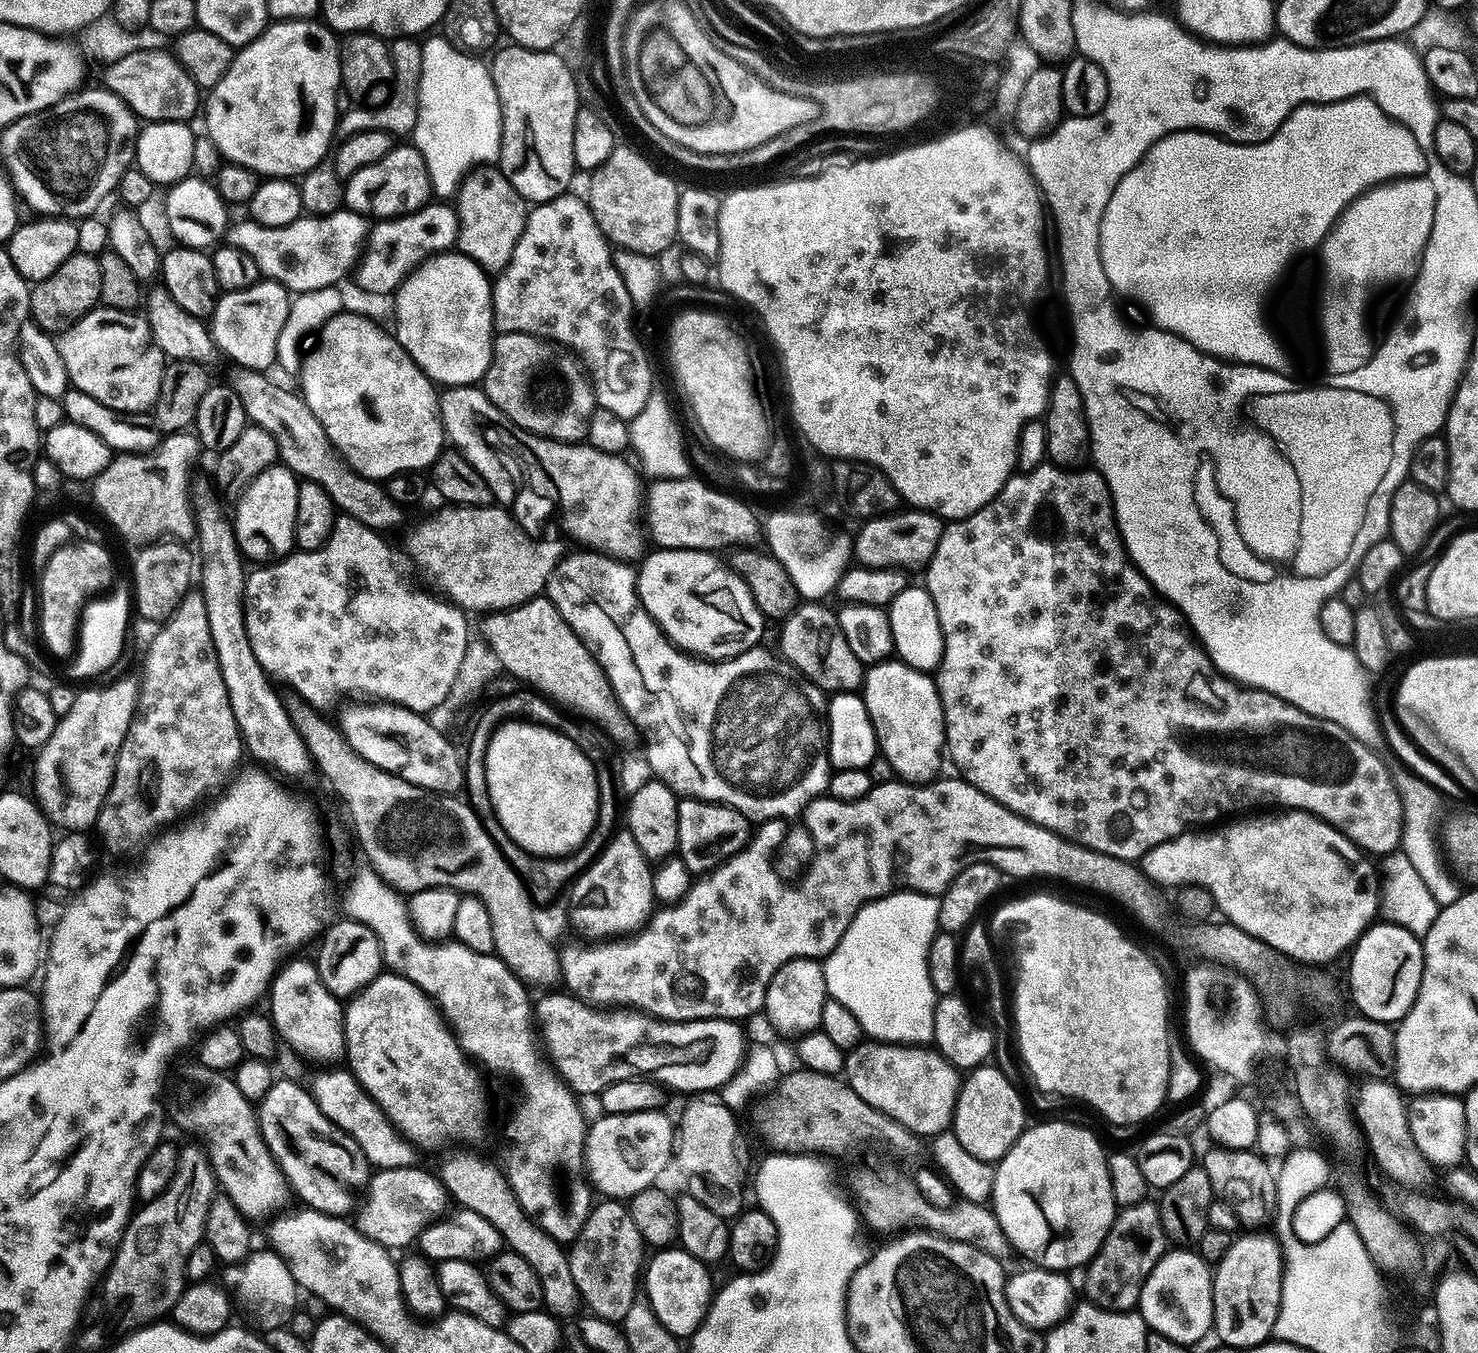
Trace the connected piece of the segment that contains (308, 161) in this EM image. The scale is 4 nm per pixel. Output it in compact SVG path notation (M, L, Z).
M313 18L311 20L281 20L269 23L261 36L254 38L254 42L250 42L239 49L233 55L224 77L207 93L206 103L202 108L204 124L208 127L205 128L206 134L220 151L221 157L227 163L246 166L252 172L264 178L300 178L311 168L318 167L325 157L329 155L330 149L334 144L334 137L336 136L336 126L338 123L336 95L341 95L342 92L342 85L340 83L340 45L341 41L338 39L337 33L333 32L329 25Z

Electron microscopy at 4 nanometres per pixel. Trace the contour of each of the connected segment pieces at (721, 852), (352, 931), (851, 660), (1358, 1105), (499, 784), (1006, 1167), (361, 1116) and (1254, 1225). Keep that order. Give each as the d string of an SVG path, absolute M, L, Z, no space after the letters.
M681 799L678 803L678 855L694 874L707 874L748 845L748 827L748 817L724 804Z
M341 918L337 924L329 923L319 944L320 953L314 956L314 963L326 990L330 990L330 994L335 996L341 998L355 996L371 980L381 975L382 969L385 967L384 955L374 930L370 930L357 920Z
M804 602L797 605L780 628L781 655L807 680L830 694L856 692L863 687L866 666L855 657L847 645L846 636L833 609L820 602Z
M1372 1080L1369 1084L1359 1085L1354 1100L1354 1114L1358 1119L1366 1146L1372 1150L1376 1164L1400 1188L1408 1188L1409 1193L1424 1194L1432 1184L1433 1165L1414 1146L1414 1134L1410 1134L1408 1109L1405 1097L1395 1083L1384 1080Z
M509 720L500 725L490 738L484 755L484 782L486 799L492 803L498 822L506 834L522 850L534 856L567 856L581 848L584 840L596 824L596 815L600 805L596 768L591 758L574 741L566 738L555 727Z
M1048 1120L1045 1124L1025 1127L1024 1132L1010 1146L1010 1150L995 1165L993 1190L990 1199L992 1213L998 1218L1013 1249L1033 1265L1064 1272L1068 1268L1087 1265L1102 1246L1110 1226L1116 1220L1118 1205L1114 1190L1110 1190L1108 1173L1109 1153L1104 1152L1100 1140L1080 1124L1066 1124L1062 1120Z
M324 1070L320 1077L313 1084L310 1084L310 1091L316 1098L316 1104L326 1114L330 1122L334 1122L346 1134L358 1142L358 1146L363 1150L364 1156L368 1159L369 1165L381 1168L411 1168L417 1163L417 1153L413 1145L409 1144L391 1122L386 1118L386 1114L366 1094L363 1086L356 1081L351 1071L332 1072L336 1070Z
M1213 1146L1202 1158L1206 1178L1210 1178L1212 1195L1223 1200L1245 1229L1260 1230L1263 1224L1273 1223L1276 1216L1276 1172L1252 1150Z

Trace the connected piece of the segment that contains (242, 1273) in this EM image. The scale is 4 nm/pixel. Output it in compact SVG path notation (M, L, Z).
M270 1248L251 1251L245 1260L236 1264L225 1265L220 1278L223 1287L234 1294L235 1299L262 1326L263 1331L287 1325L297 1307L298 1285L290 1274L289 1266L276 1252Z

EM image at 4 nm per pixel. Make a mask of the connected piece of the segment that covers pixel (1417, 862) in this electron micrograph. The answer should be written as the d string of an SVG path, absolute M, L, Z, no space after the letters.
M1391 761L1390 771L1392 781L1398 790L1400 801L1404 807L1404 830L1400 833L1400 848L1405 856L1410 858L1411 865L1414 866L1419 877L1425 882L1427 889L1430 890L1434 902L1440 908L1450 906L1450 902L1458 902L1458 898L1462 894L1462 888L1446 869L1441 851L1439 854L1436 850L1436 844L1438 848L1438 834L1437 831L1435 834L1432 830L1432 822L1435 820L1435 815L1440 808L1440 796L1436 793L1434 785L1427 784L1420 776L1415 776L1402 761Z

